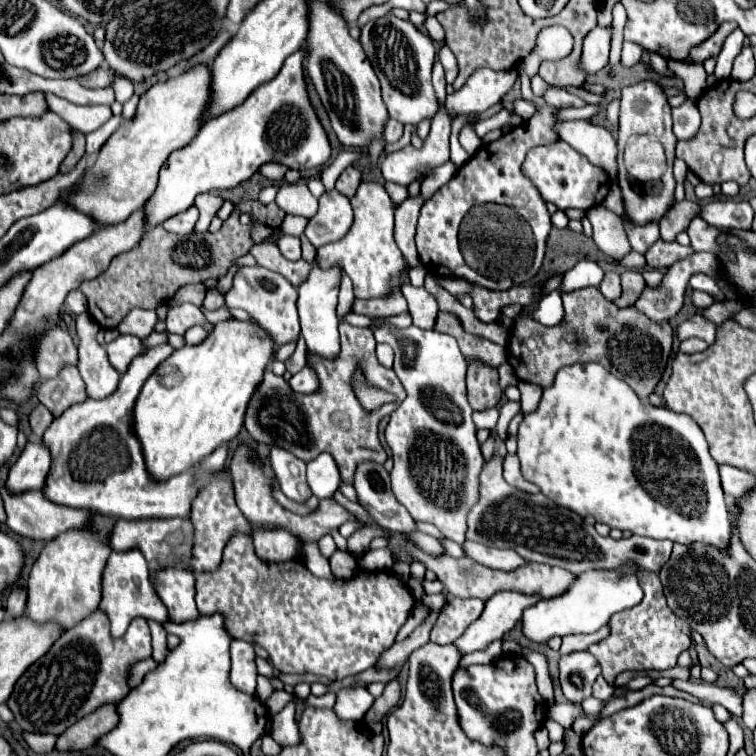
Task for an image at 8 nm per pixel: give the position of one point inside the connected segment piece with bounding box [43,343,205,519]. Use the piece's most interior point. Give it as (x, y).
(98, 464)

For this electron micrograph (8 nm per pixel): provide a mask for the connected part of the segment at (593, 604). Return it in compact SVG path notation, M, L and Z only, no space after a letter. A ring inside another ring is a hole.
M627 561L619 569L599 569L579 573L571 587L551 599L541 599L537 605L529 607L523 613L523 633L535 641L545 643L553 635L569 635L569 633L593 633L599 627L607 625L611 615L623 609L637 605L643 599L643 591L637 583L637 563Z

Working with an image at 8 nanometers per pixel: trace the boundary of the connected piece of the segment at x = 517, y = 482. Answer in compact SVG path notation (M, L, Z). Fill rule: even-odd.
M507 455L505 457L505 467L503 467L503 475L505 475L505 481L521 491L529 491L529 493L539 493L539 487L529 483L527 479L523 479L521 475L521 469L519 469L519 459L517 455Z

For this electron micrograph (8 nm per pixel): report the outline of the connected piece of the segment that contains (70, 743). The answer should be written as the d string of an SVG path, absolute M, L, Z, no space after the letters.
M107 703L89 713L85 719L79 719L63 735L57 739L57 749L65 751L85 751L91 745L95 745L105 733L109 733L117 723L119 723L119 713L117 713L117 703Z

